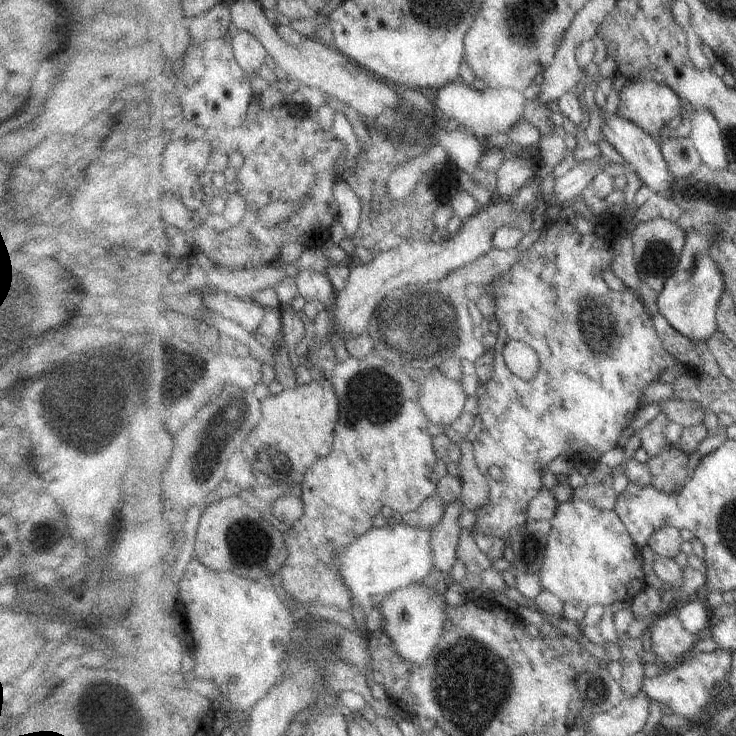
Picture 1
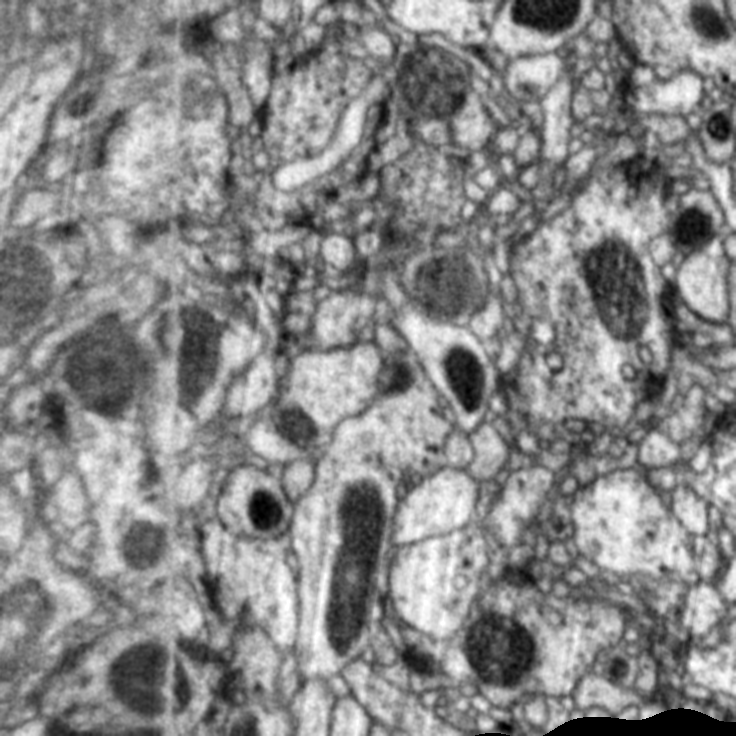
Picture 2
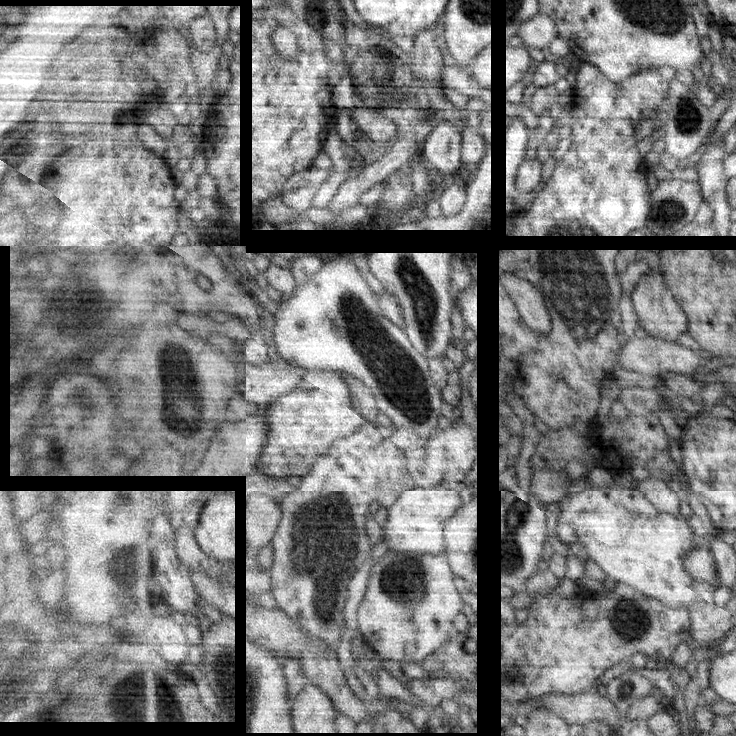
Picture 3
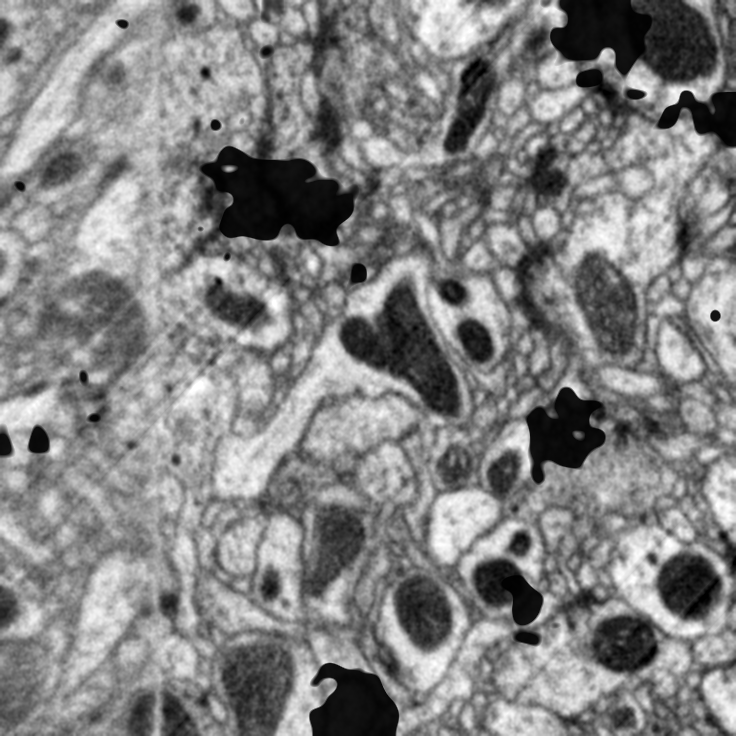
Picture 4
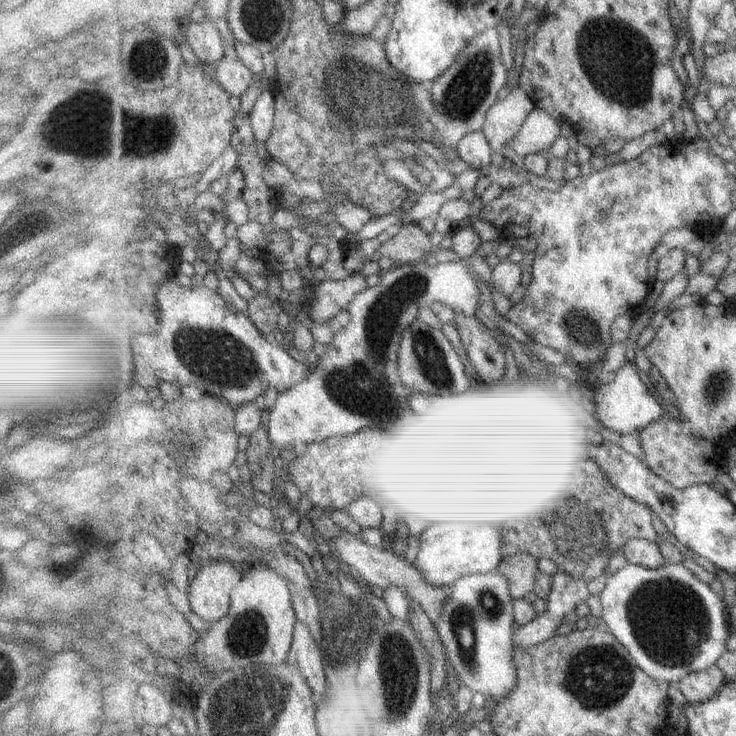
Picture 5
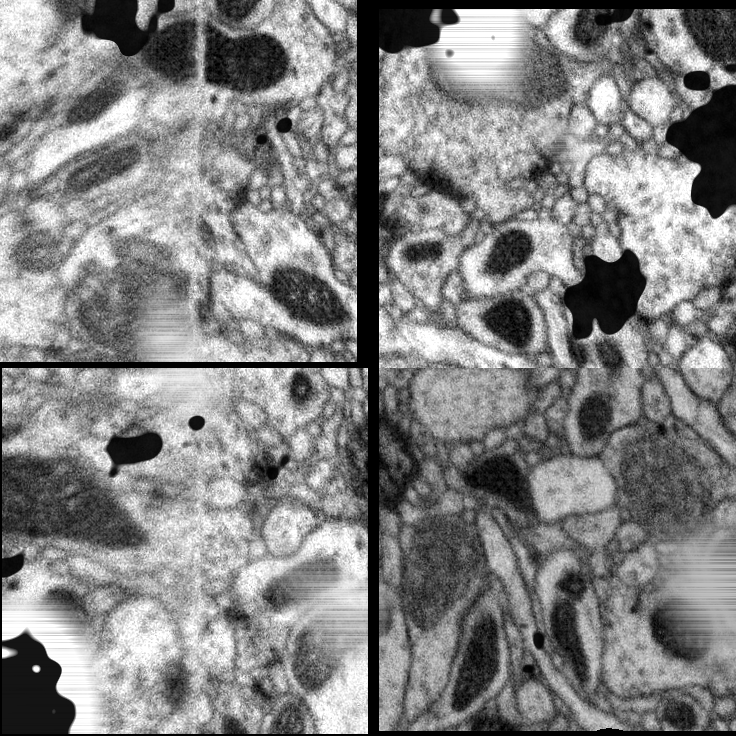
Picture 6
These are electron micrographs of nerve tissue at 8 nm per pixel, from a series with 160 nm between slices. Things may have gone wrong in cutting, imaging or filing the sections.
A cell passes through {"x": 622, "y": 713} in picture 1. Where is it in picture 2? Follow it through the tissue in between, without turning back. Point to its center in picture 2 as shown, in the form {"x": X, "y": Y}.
{"x": 594, "y": 691}

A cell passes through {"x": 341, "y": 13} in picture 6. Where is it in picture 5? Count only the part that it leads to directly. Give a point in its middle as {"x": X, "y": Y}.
{"x": 236, "y": 78}

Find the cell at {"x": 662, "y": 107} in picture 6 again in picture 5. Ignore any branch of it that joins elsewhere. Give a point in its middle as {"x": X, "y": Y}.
{"x": 542, "y": 129}

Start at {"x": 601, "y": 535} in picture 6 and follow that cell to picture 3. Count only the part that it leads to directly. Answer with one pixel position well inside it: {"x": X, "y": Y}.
{"x": 548, "y": 490}

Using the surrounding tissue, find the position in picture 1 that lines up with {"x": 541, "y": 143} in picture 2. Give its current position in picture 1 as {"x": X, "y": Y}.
{"x": 520, "y": 177}

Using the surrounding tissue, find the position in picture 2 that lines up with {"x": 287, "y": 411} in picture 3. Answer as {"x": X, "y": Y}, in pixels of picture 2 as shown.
{"x": 328, "y": 374}

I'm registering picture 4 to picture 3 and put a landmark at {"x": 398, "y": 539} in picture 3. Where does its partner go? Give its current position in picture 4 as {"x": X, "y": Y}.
{"x": 416, "y": 555}

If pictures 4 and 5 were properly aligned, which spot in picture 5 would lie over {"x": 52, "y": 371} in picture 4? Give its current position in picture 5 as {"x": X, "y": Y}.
{"x": 19, "y": 419}

